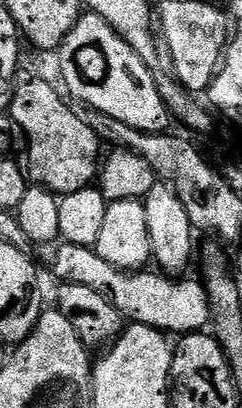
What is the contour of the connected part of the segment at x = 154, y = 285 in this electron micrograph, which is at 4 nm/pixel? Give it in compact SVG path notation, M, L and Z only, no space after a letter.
M60 243L54 247L53 274L60 281L83 284L99 292L112 303L116 310L130 323L150 326L166 335L184 336L204 331L210 325L209 297L204 285L197 282L181 282L180 277L164 273L132 272L115 268L97 254L96 249L81 245Z

